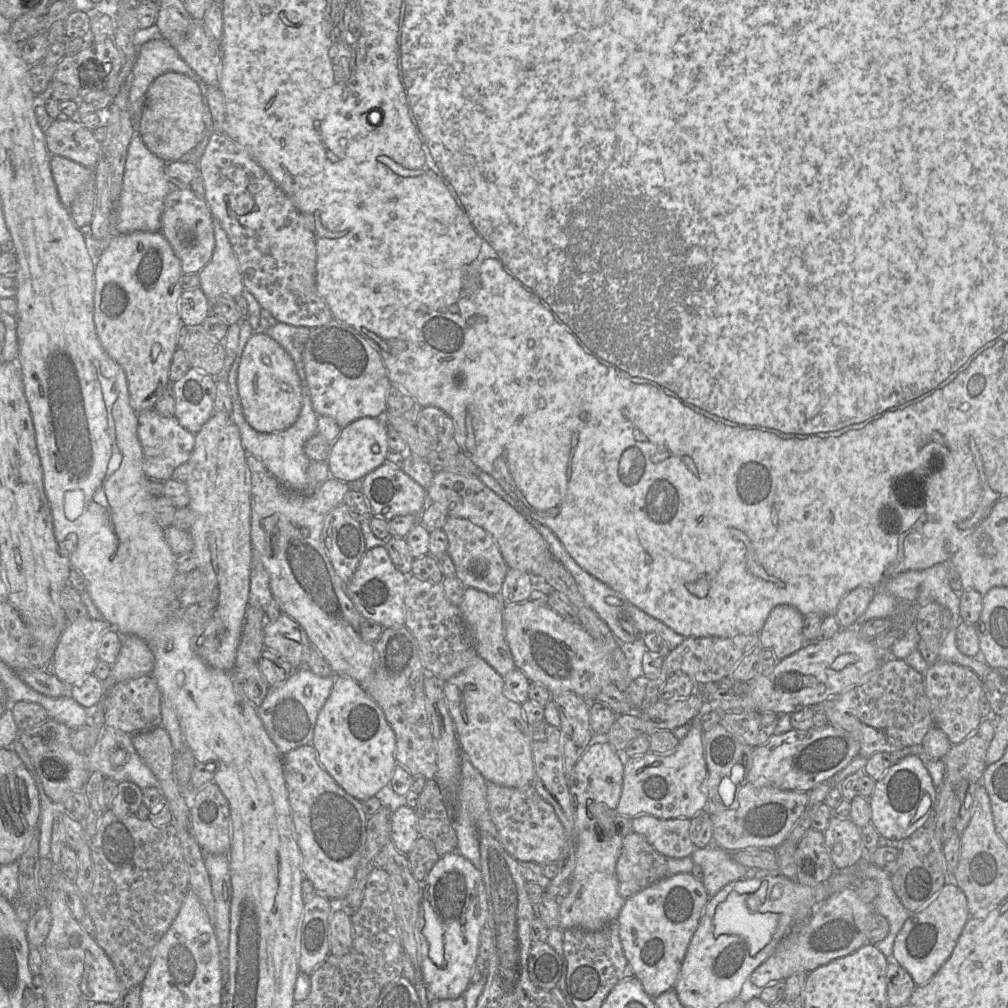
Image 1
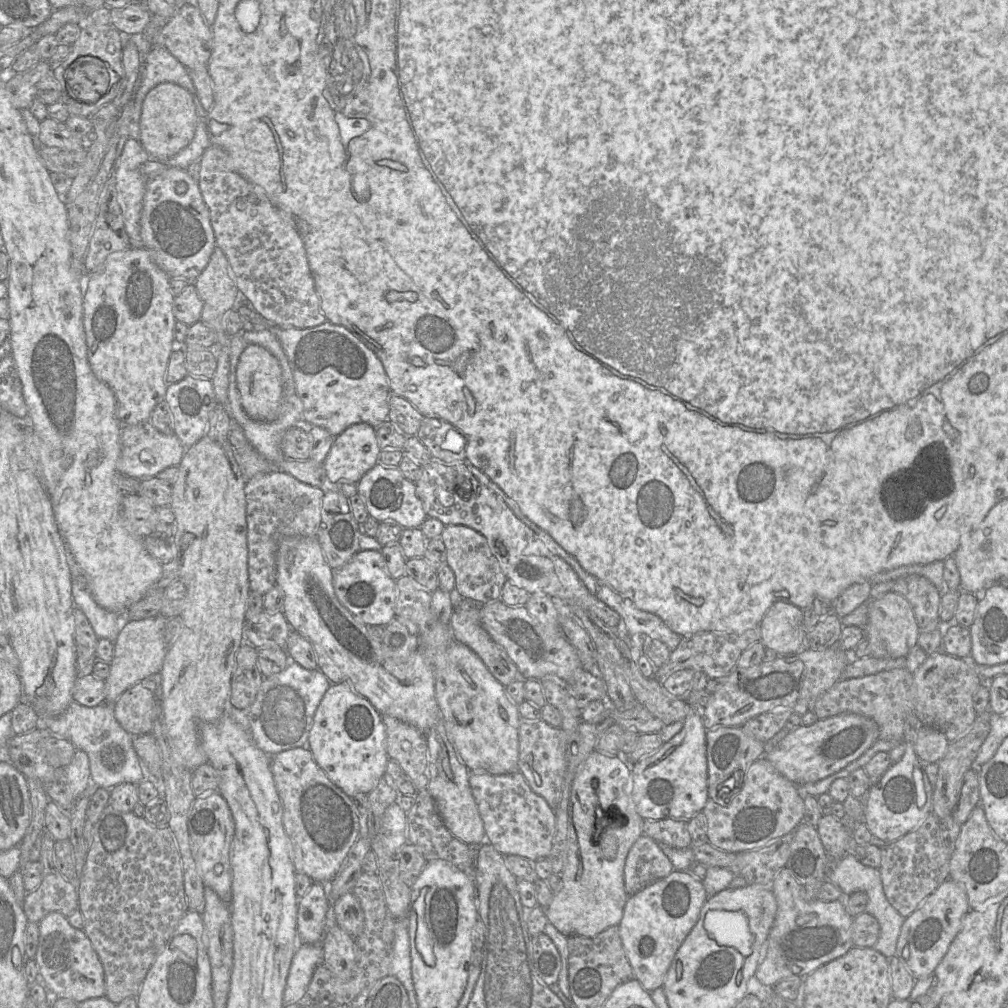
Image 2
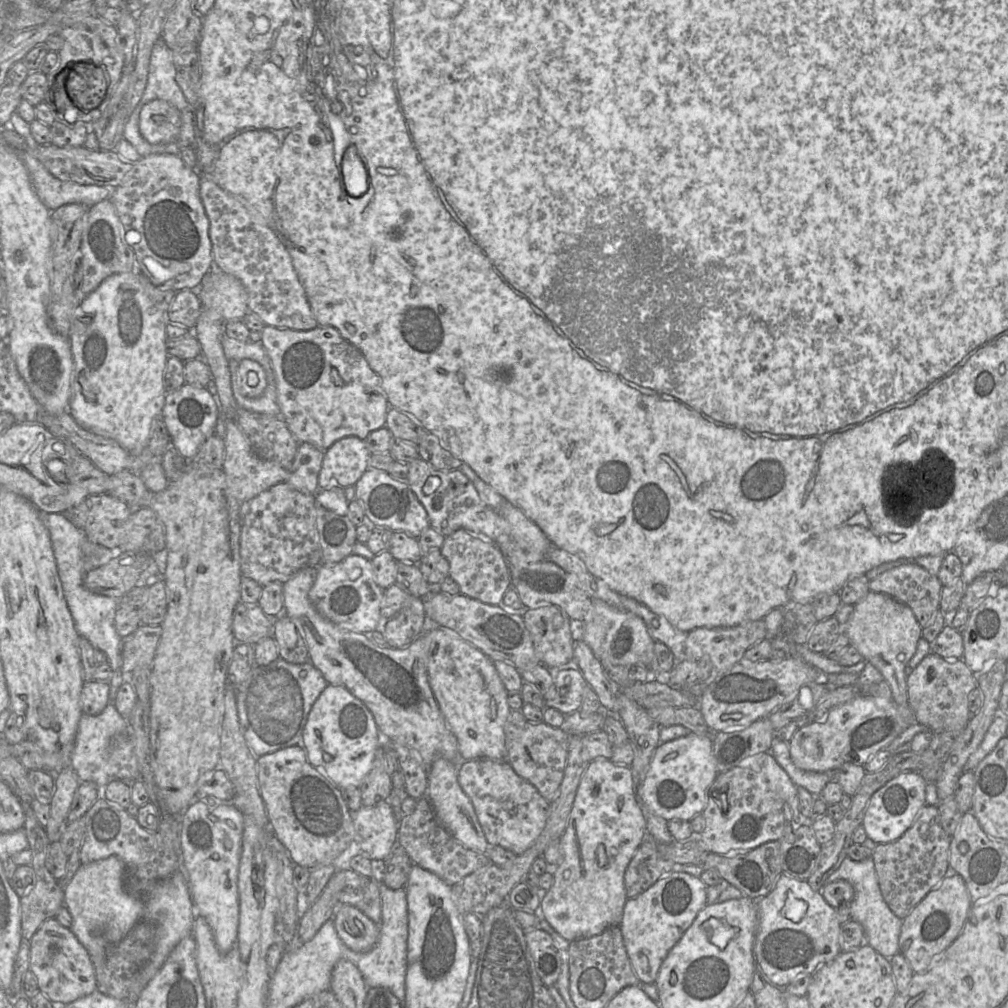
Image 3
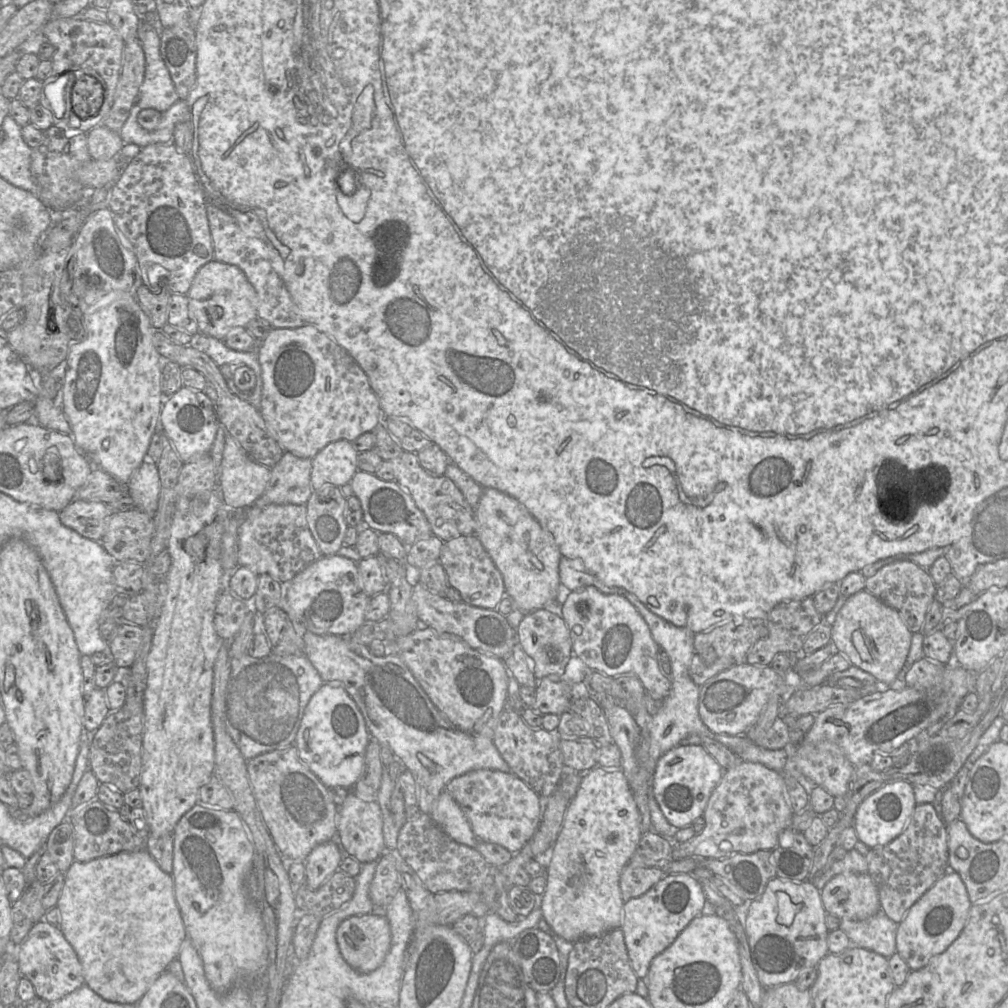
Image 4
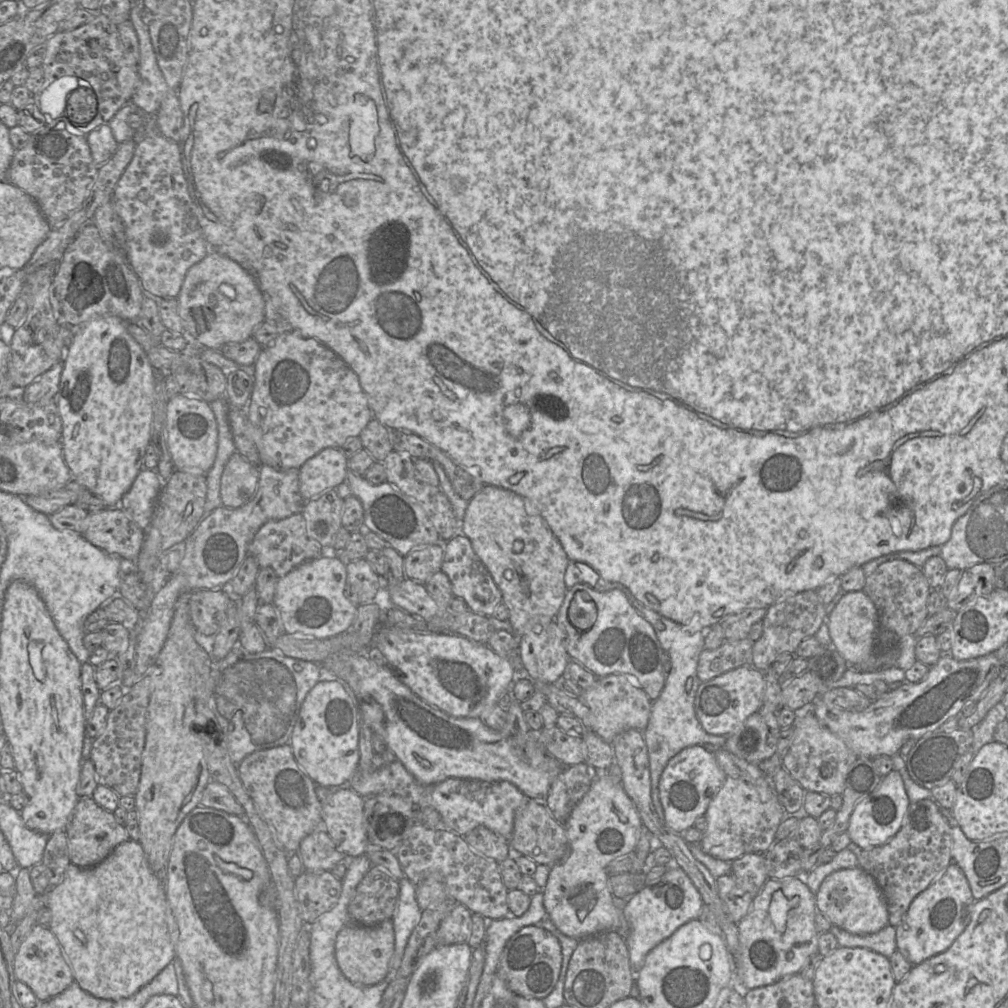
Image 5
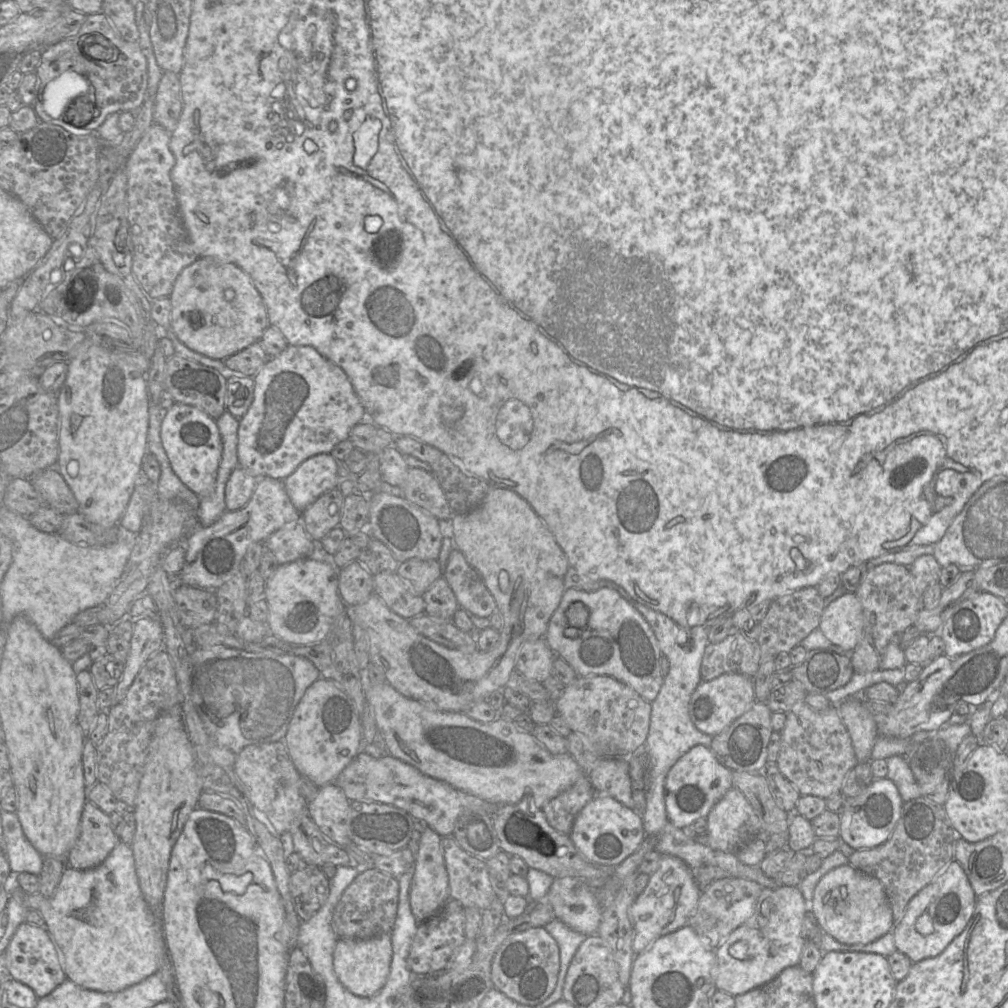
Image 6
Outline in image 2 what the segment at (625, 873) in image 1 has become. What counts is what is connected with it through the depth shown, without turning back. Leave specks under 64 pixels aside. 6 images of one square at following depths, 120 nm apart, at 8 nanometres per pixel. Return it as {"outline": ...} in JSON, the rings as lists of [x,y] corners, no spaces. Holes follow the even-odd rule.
{"outline":[[[642,834],[630,848],[624,866],[624,884],[628,895],[665,878],[674,867],[651,837]]]}

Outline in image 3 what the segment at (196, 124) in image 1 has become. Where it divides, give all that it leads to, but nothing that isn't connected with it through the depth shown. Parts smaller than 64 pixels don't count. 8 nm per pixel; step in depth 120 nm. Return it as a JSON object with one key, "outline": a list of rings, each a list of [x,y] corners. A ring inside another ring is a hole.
{"outline":[[[155,99],[143,106],[139,114],[139,130],[150,144],[174,141],[181,129],[181,111],[165,100]]]}

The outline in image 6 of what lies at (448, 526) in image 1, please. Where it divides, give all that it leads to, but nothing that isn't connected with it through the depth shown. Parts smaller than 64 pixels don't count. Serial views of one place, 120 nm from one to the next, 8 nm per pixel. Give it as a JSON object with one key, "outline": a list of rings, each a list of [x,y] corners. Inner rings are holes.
{"outline":[[[458,548],[451,551],[443,576],[460,607],[468,613],[490,618],[496,611],[496,601],[482,576],[467,562]]]}

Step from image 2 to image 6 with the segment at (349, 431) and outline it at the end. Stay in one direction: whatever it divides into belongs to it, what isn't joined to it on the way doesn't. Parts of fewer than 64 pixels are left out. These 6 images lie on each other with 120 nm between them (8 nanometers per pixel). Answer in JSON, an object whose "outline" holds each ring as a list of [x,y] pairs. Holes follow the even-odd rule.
{"outline":[[[330,453],[315,455],[303,461],[283,482],[292,504],[303,512],[321,495],[338,488],[338,460]]]}

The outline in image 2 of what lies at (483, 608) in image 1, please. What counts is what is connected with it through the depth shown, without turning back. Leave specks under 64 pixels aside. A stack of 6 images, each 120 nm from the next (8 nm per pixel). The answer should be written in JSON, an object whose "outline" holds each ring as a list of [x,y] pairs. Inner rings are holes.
{"outline":[[[471,599],[458,600],[451,617],[451,628],[456,641],[475,652],[491,674],[506,687],[520,678],[519,671],[505,649],[483,628],[480,615],[482,605]]]}

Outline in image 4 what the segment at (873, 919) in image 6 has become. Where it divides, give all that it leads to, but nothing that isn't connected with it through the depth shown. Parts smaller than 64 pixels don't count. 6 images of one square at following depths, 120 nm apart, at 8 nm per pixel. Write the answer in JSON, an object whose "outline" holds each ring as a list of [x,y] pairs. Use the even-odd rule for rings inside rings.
{"outline":[[[868,873],[838,874],[826,883],[820,895],[826,913],[838,918],[865,920],[881,908],[877,886]]]}

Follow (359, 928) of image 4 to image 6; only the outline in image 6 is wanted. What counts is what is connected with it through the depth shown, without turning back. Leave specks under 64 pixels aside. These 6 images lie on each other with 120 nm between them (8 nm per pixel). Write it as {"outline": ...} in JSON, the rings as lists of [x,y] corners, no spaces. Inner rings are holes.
{"outline":[[[381,934],[369,939],[339,939],[333,954],[335,973],[352,994],[371,997],[385,985],[392,961],[391,934]]]}

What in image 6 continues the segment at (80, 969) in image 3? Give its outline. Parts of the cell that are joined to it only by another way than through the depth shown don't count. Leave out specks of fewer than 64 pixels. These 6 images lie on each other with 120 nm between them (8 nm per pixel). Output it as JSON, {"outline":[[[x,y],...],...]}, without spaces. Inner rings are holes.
{"outline":[[[22,923],[10,940],[5,954],[10,977],[31,988],[38,999],[49,995],[67,979],[59,960],[57,948],[45,927]]]}

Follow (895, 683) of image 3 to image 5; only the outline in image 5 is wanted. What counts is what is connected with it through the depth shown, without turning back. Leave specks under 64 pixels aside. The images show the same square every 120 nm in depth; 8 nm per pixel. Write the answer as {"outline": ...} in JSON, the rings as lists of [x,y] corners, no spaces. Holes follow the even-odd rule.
{"outline":[[[863,590],[844,593],[825,621],[831,646],[850,666],[863,666],[871,656],[876,654],[878,623],[877,608]]]}

